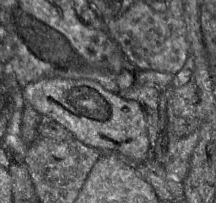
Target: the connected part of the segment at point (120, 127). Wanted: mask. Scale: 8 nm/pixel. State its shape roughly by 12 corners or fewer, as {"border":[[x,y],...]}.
{"border":[[44,77],[25,102],[86,146],[151,156],[144,108],[96,81]]}

